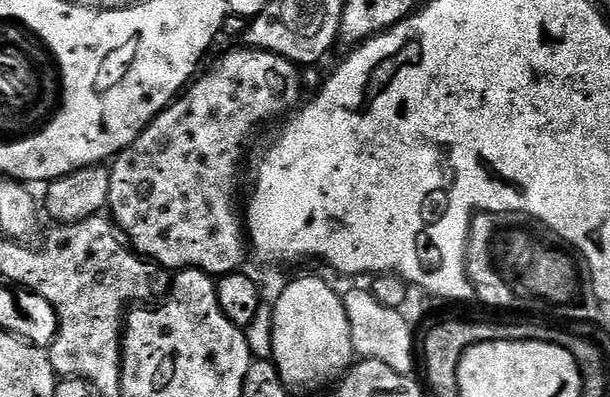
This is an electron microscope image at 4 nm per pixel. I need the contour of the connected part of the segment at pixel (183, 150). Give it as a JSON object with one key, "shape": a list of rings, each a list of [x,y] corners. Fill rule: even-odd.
{"shape":[[[242,48],[243,50],[231,50],[208,74],[200,73],[188,85],[187,89],[167,107],[162,110],[153,121],[147,125],[123,151],[116,154],[110,163],[111,183],[109,184],[109,217],[116,226],[123,232],[123,237],[131,244],[132,250],[149,262],[156,262],[158,266],[164,266],[167,270],[178,272],[180,270],[200,270],[212,276],[222,276],[225,274],[236,273],[243,262],[243,257],[249,254],[249,242],[245,237],[245,222],[241,217],[241,210],[235,207],[235,162],[243,158],[243,146],[247,146],[255,138],[255,133],[262,128],[266,122],[271,122],[274,118],[282,119],[290,115],[292,111],[300,105],[299,98],[299,74],[300,67],[296,66],[288,58],[277,56],[273,52],[264,50],[252,50]]]}

